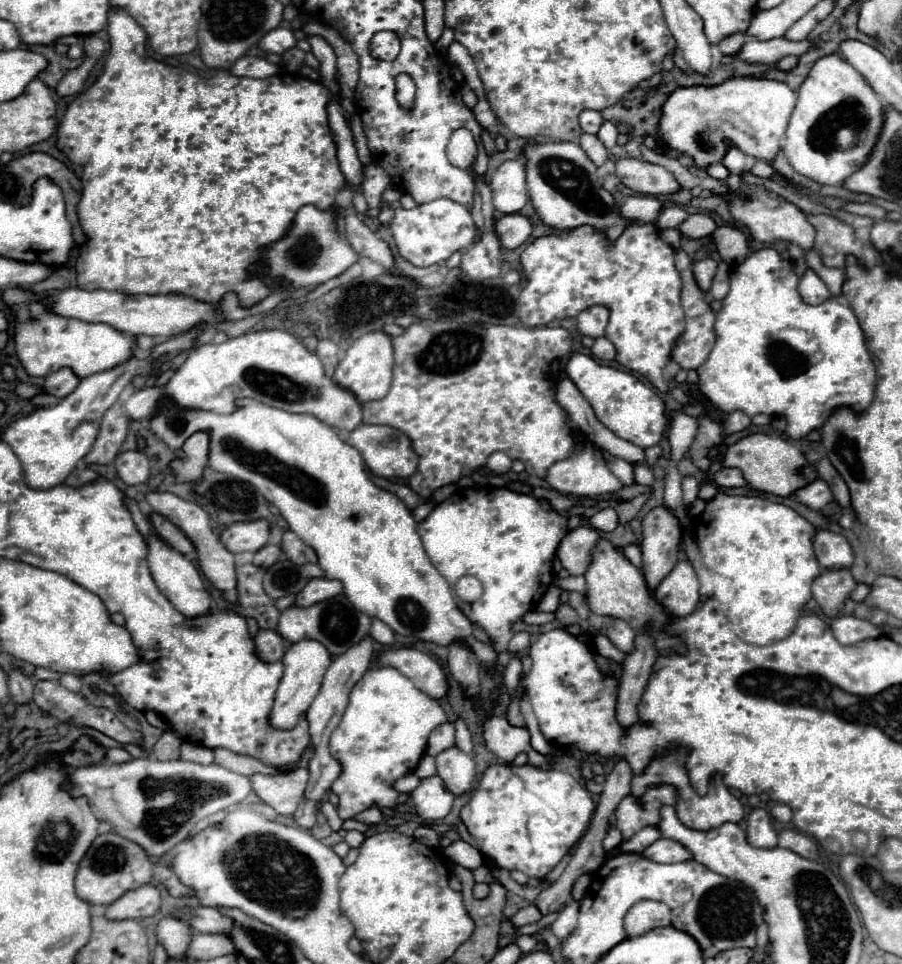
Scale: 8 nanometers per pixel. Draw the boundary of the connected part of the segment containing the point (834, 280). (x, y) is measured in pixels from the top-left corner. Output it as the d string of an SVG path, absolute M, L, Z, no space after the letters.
M819 274L819 278L827 284L827 288L833 292L833 296L841 294L841 284L843 284L845 274Z

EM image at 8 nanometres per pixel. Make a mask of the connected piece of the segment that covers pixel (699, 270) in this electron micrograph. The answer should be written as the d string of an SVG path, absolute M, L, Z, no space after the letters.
M705 258L705 260L699 260L699 262L693 264L695 282L697 282L697 286L699 286L703 292L707 292L707 290L711 288L715 270L717 270L717 262L711 260L711 258Z

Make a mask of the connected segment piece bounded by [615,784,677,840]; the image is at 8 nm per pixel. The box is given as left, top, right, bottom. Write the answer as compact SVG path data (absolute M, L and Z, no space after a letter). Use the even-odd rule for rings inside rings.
M661 784L649 788L641 798L626 796L617 806L617 828L623 838L631 838L645 826L657 826L661 820L661 806L673 806L677 802L677 788L671 784Z

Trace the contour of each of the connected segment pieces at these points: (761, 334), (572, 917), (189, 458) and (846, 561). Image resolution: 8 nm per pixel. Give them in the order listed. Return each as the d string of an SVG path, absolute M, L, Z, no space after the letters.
M761 248L753 254L749 254L745 258L745 262L741 262L739 266L733 268L731 272L731 290L723 300L721 310L717 312L717 320L715 320L715 334L717 334L717 342L709 354L709 358L697 368L699 374L699 390L721 410L721 412L733 412L733 410L741 410L747 416L755 416L755 414L769 414L769 416L783 416L787 427L786 434L793 440L799 440L803 436L807 436L811 430L819 428L821 422L825 422L825 414L829 414L829 410L833 410L833 406L853 406L853 410L861 412L865 410L865 406L869 406L869 402L873 400L873 386L875 386L875 366L871 362L871 356L867 352L867 344L865 344L865 334L861 332L861 326L853 314L853 310L841 302L837 302L835 298L825 300L821 306L809 306L801 300L799 292L797 292L797 274L795 268L789 260L783 260L779 256L779 252L775 248Z
M571 900L565 908L561 908L557 920L551 924L553 934L563 942L575 928L577 928L577 914L579 914L579 902Z
M193 434L185 446L185 458L177 458L171 466L179 482L193 482L201 480L203 468L207 466L207 448L209 448L209 436L207 434Z
M817 530L813 538L813 550L821 564L821 568L829 566L845 566L849 568L853 562L853 550L845 536L829 532L829 530Z

